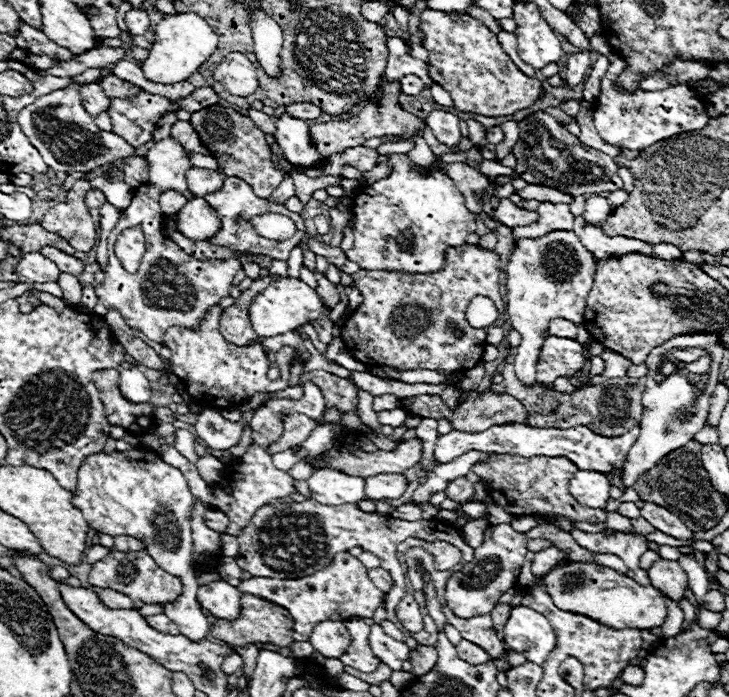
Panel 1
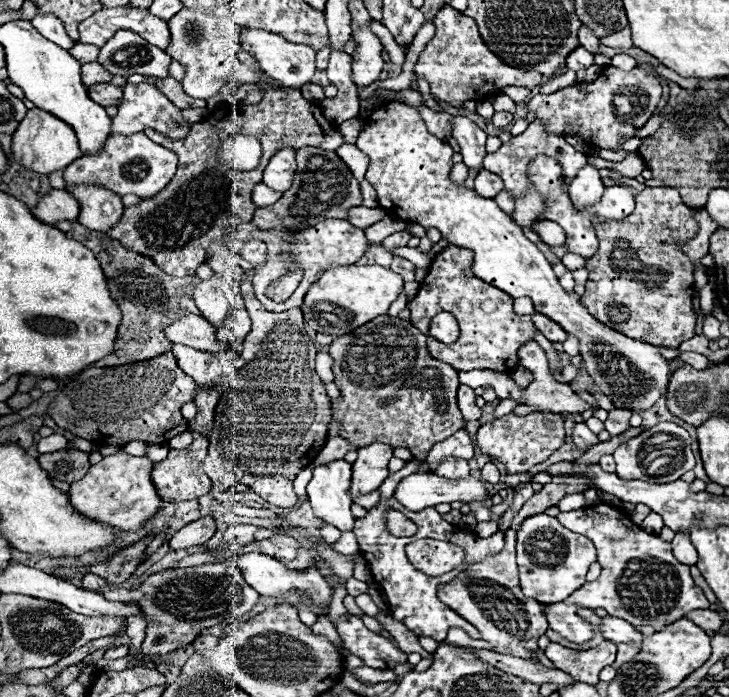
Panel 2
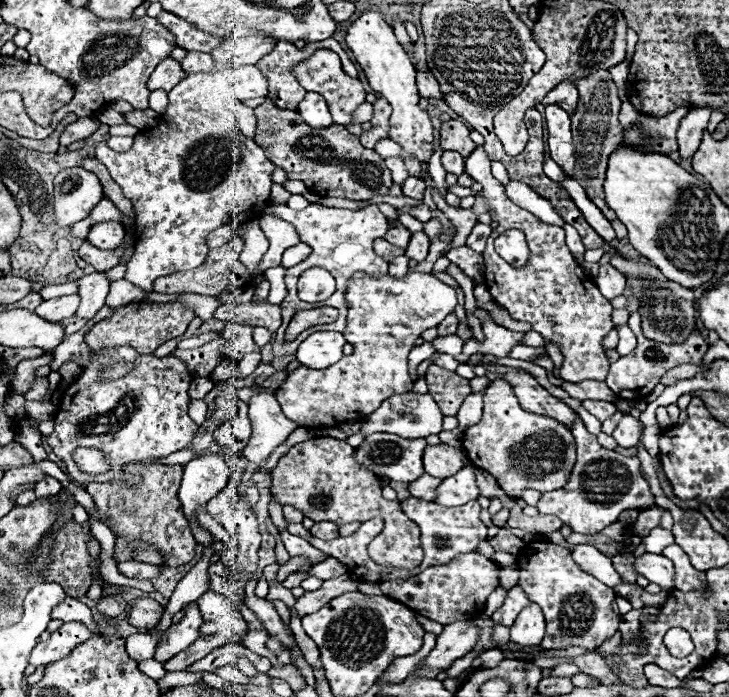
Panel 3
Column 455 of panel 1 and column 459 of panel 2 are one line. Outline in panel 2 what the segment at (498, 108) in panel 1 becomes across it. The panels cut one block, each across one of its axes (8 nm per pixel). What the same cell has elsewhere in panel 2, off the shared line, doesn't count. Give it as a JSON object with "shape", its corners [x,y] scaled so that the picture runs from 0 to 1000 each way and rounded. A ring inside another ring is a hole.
{"shape":[[[612,6],[601,14],[595,23],[595,37],[598,46],[576,75],[568,103],[590,118],[590,129],[601,143],[620,152],[634,152],[639,143],[669,143],[669,138],[678,138],[678,132],[689,123],[719,123],[730,129],[743,121],[741,103],[716,103],[689,92],[689,86],[683,86],[683,80],[678,80],[661,60],[653,32],[620,9]]]}

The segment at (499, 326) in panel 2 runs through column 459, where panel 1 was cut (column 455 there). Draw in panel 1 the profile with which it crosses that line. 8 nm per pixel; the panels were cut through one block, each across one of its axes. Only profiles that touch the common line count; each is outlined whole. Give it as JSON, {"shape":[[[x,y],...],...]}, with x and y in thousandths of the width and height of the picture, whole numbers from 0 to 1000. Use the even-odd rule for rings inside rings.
{"shape":[[[634,350],[631,356],[615,356],[609,390],[593,390],[593,396],[505,387],[483,393],[499,433],[469,468],[466,482],[475,502],[502,525],[532,522],[543,531],[579,528],[604,537],[645,531],[661,516],[669,471],[647,471],[636,459],[636,445],[650,425],[669,425],[686,451],[694,448],[694,436],[686,425],[686,390],[686,367],[680,362]],[[615,459],[636,473],[634,485],[620,479],[612,468]]]}

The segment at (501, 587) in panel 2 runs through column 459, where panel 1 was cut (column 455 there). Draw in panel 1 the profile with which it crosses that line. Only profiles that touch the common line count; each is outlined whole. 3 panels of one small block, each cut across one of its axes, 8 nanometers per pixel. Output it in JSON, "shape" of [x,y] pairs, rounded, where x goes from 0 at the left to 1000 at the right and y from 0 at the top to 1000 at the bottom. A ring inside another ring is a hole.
{"shape":[[[700,752],[672,755],[664,763],[661,783],[650,786],[650,803],[642,806],[631,821],[626,821],[612,841],[609,864],[631,887],[647,887],[669,881],[678,875],[683,858],[708,838],[713,815],[722,798],[722,769],[708,763]]]}

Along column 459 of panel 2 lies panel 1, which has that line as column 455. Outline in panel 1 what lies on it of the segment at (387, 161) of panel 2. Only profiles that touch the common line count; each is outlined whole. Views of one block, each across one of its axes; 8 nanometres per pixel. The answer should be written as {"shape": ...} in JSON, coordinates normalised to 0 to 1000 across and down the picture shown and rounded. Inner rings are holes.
{"shape":[[[529,221],[529,232],[532,232],[532,238],[538,241],[535,253],[529,253],[529,255],[513,261],[513,264],[499,264],[499,267],[494,267],[494,273],[491,273],[488,281],[486,281],[486,298],[483,298],[483,307],[486,307],[486,313],[483,313],[483,316],[486,316],[486,356],[480,356],[480,359],[475,362],[475,367],[477,367],[477,373],[488,376],[497,387],[576,390],[576,393],[601,390],[601,387],[606,385],[606,379],[609,379],[609,359],[612,359],[615,353],[631,353],[631,350],[636,350],[636,347],[639,347],[639,339],[642,339],[645,333],[653,330],[653,310],[639,298],[639,293],[636,293],[636,281],[628,275],[628,270],[623,267],[620,255],[612,250],[612,244],[609,244],[609,232],[606,232],[606,230],[598,230],[604,238],[595,241],[595,244],[587,244],[587,241],[579,244],[579,241],[576,241],[573,235],[568,235],[557,221]]]}

